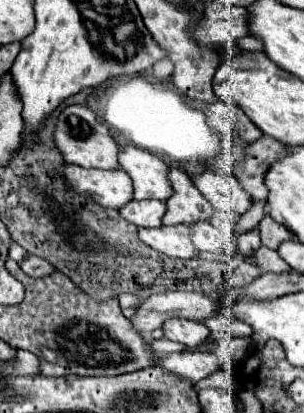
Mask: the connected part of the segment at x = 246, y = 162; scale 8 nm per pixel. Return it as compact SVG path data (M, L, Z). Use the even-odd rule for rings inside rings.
M262 135L256 143L248 145L242 159L234 163L236 179L254 197L254 201L262 201L268 197L268 189L264 185L264 175L268 173L272 163L280 161L286 155L288 155L288 151L280 141L276 141L268 135Z

